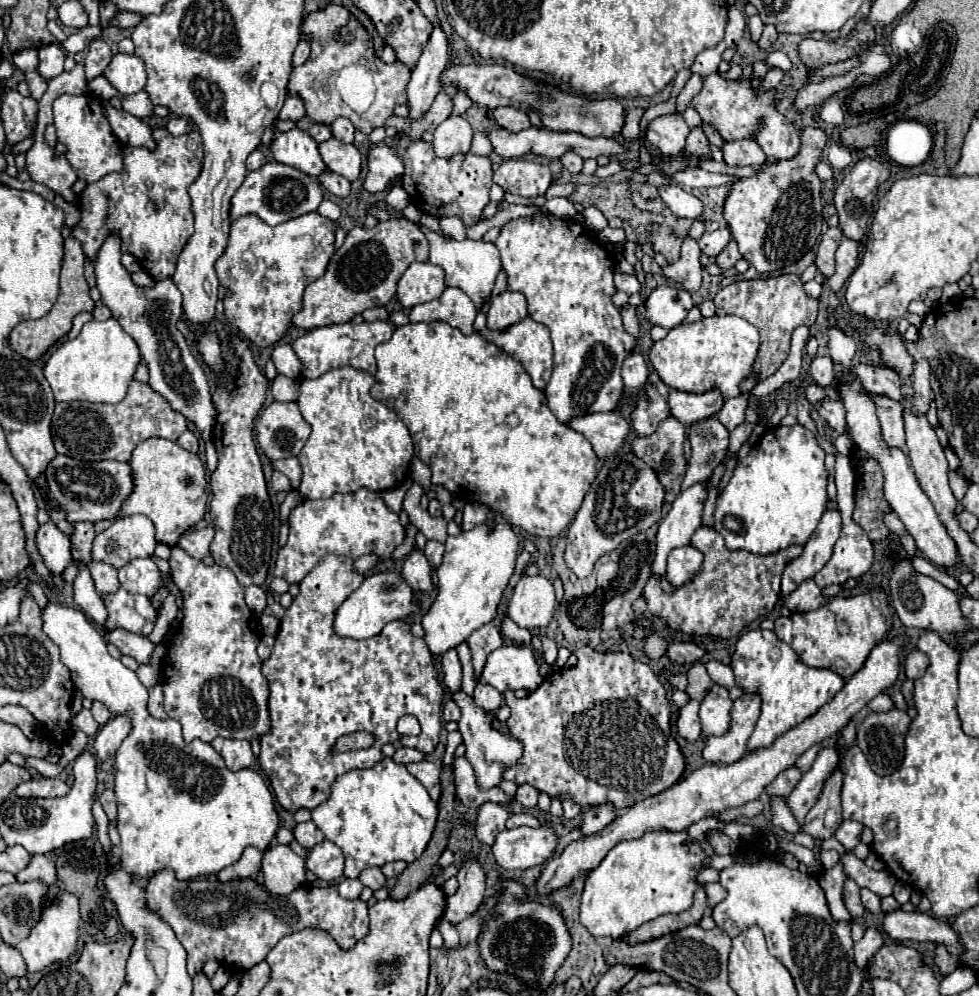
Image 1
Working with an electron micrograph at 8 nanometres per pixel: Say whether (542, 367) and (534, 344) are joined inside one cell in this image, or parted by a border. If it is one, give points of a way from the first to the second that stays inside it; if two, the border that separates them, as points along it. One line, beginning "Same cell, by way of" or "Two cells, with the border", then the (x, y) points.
Same cell, by way of (538, 366)

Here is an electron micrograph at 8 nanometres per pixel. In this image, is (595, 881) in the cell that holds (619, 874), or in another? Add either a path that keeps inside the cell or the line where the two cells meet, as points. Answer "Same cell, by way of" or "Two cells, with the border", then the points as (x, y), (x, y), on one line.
Same cell, by way of (609, 882)

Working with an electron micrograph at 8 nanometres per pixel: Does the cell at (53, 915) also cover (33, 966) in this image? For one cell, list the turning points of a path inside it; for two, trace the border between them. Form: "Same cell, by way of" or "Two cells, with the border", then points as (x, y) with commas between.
Same cell, by way of (31, 954)

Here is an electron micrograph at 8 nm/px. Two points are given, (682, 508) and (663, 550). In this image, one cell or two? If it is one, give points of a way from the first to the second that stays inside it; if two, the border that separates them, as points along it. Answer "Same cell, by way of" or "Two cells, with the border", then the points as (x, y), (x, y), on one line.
Same cell, by way of (675, 529)

